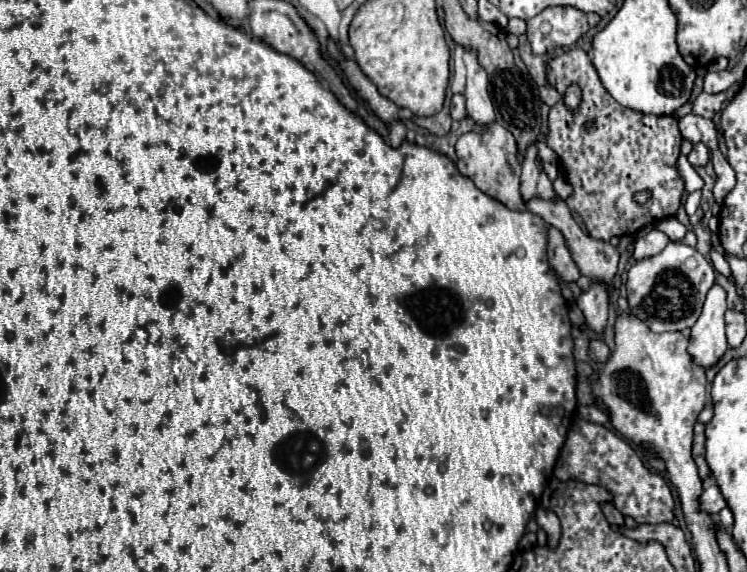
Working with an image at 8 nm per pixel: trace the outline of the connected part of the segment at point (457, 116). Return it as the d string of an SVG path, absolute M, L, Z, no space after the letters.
M453 95L453 101L451 101L451 117L455 121L465 119L465 97L463 95Z

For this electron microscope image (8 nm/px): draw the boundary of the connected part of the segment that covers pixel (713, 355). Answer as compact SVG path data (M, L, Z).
M713 285L713 289L707 293L701 317L691 327L691 337L687 347L693 363L703 367L705 371L711 369L727 351L725 323L723 323L725 311L727 311L725 291L723 287Z

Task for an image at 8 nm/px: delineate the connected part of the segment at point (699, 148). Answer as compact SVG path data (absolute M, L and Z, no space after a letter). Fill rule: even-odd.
M697 143L697 145L693 145L693 151L689 153L687 159L693 167L705 167L709 161L709 149L703 143Z

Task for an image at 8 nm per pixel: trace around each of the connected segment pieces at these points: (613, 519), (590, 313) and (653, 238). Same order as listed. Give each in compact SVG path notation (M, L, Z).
M605 505L605 507L603 507L603 511L605 511L605 517L607 517L607 521L609 521L611 525L625 527L625 519L623 519L623 515L621 515L613 505Z
M591 285L587 293L581 293L577 299L579 309L585 315L587 327L595 333L603 333L607 325L607 311L609 311L609 297L607 287Z
M653 229L651 233L647 233L645 237L639 237L635 241L635 261L643 261L647 257L653 257L657 253L661 253L665 249L665 245L669 243L669 237L657 229Z

